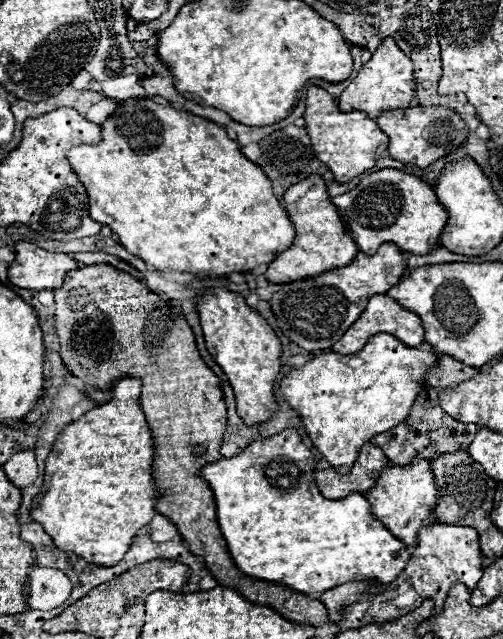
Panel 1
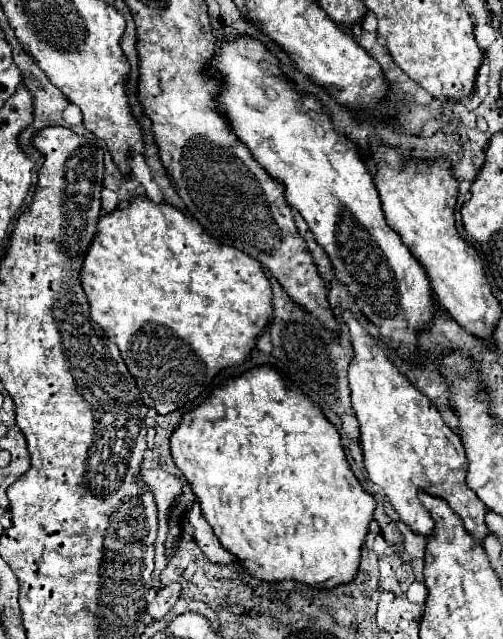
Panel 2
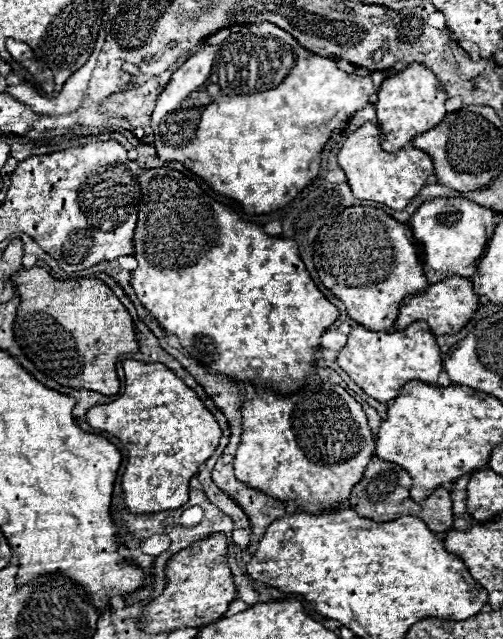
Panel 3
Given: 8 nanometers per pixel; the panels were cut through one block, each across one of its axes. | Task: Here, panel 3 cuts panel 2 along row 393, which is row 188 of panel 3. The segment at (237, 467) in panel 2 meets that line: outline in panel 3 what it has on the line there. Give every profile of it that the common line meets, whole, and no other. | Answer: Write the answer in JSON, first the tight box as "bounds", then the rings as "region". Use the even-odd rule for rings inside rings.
{"bounds":[152,22,376,214],"region":[[[262,22],[262,24],[250,24],[244,26],[240,32],[232,32],[222,44],[216,46],[204,46],[202,50],[194,52],[192,56],[188,56],[188,60],[172,74],[170,82],[166,84],[164,92],[158,96],[156,108],[152,112],[152,128],[154,128],[154,146],[158,150],[160,160],[168,162],[168,160],[178,160],[182,162],[188,170],[192,170],[194,174],[202,176],[212,190],[236,200],[248,214],[268,214],[274,212],[278,208],[282,208],[284,204],[288,204],[292,200],[292,196],[296,196],[300,190],[306,188],[308,182],[312,182],[312,178],[318,176],[320,170],[320,154],[324,144],[328,142],[330,134],[338,128],[342,128],[342,124],[360,108],[364,108],[366,104],[372,104],[376,100],[376,86],[372,82],[370,76],[354,76],[354,74],[346,74],[336,66],[334,58],[324,58],[324,56],[316,56],[314,52],[308,52],[306,48],[302,48],[298,44],[298,40],[284,32],[282,28],[270,24],[270,22]]]}

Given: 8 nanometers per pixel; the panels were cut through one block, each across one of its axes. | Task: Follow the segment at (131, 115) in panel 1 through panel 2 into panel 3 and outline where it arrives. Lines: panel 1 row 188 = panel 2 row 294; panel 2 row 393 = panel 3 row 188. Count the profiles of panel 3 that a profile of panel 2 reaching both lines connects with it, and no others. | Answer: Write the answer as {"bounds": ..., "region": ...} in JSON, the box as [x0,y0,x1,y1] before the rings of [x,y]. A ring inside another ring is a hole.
{"bounds":[130,166,340,394],"region":[[[166,166],[146,168],[146,170],[142,170],[138,182],[142,188],[138,224],[134,230],[134,258],[138,260],[138,268],[132,272],[132,278],[130,278],[132,280],[130,284],[134,286],[138,300],[146,306],[148,312],[152,312],[156,316],[156,320],[160,322],[160,326],[164,330],[168,330],[170,334],[174,334],[180,340],[180,344],[186,348],[186,352],[190,356],[198,358],[198,362],[202,366],[208,366],[212,372],[220,372],[230,378],[236,378],[242,382],[252,382],[258,386],[278,388],[276,392],[282,392],[282,394],[298,390],[300,384],[306,382],[306,376],[316,370],[314,352],[318,350],[320,336],[334,324],[334,320],[340,314],[338,308],[332,302],[328,302],[324,298],[324,294],[316,288],[314,280],[310,278],[308,270],[304,268],[304,262],[300,260],[300,254],[298,254],[298,244],[290,238],[270,236],[262,230],[262,226],[242,220],[230,206],[224,206],[224,204],[216,202],[214,198],[210,198],[194,180],[190,180],[188,176],[184,176],[178,170],[172,170]]]}

